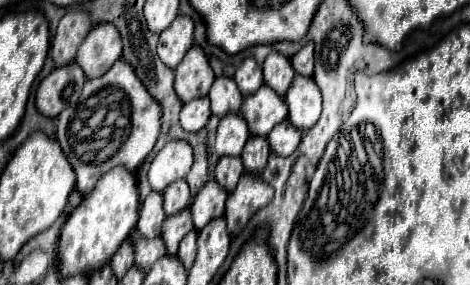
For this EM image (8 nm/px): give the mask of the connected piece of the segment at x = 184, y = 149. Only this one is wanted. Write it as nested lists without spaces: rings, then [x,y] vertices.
[[[184,140],[168,142],[154,158],[148,170],[152,190],[162,192],[172,180],[184,178],[192,166],[192,148]]]

